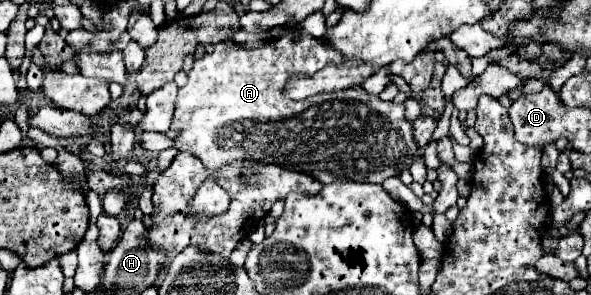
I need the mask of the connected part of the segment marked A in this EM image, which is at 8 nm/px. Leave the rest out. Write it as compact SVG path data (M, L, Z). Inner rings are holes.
M294 28L292 34L266 42L262 48L244 48L216 44L212 52L198 58L188 72L188 82L178 90L176 110L172 118L172 126L168 130L168 138L174 140L176 148L182 152L190 152L202 160L202 164L210 170L210 184L200 184L194 198L188 202L188 216L194 220L210 220L220 216L230 206L228 192L218 186L216 170L220 166L254 160L264 164L276 164L280 168L288 168L294 172L304 172L322 184L352 180L352 182L370 182L382 184L390 176L398 176L402 170L410 168L416 158L422 158L422 150L414 140L412 122L404 116L404 104L384 102L374 94L368 94L360 86L350 86L346 90L330 92L330 94L314 94L308 100L290 100L286 92L286 84L292 76L314 76L328 64L342 64L344 56L340 50L332 48L324 38L312 38L310 34Z

